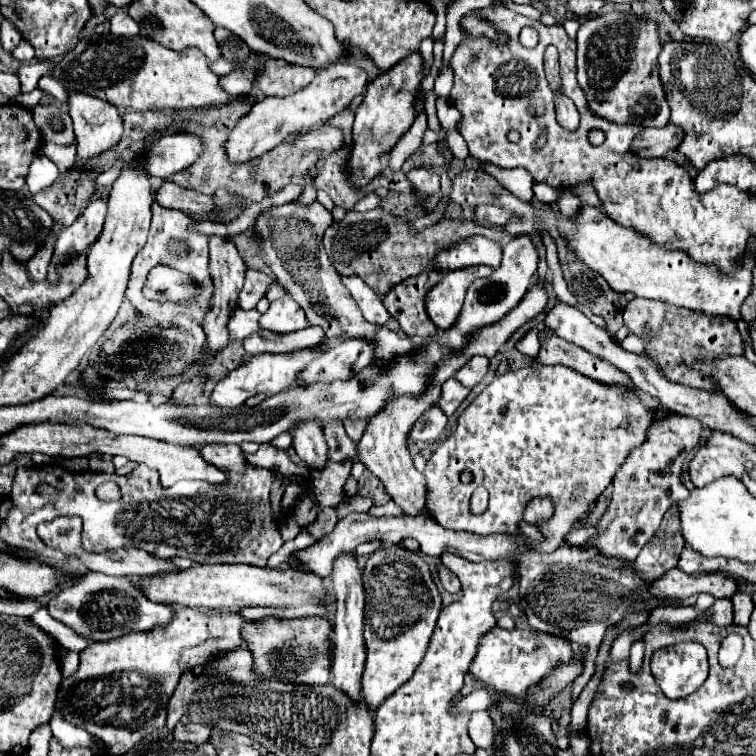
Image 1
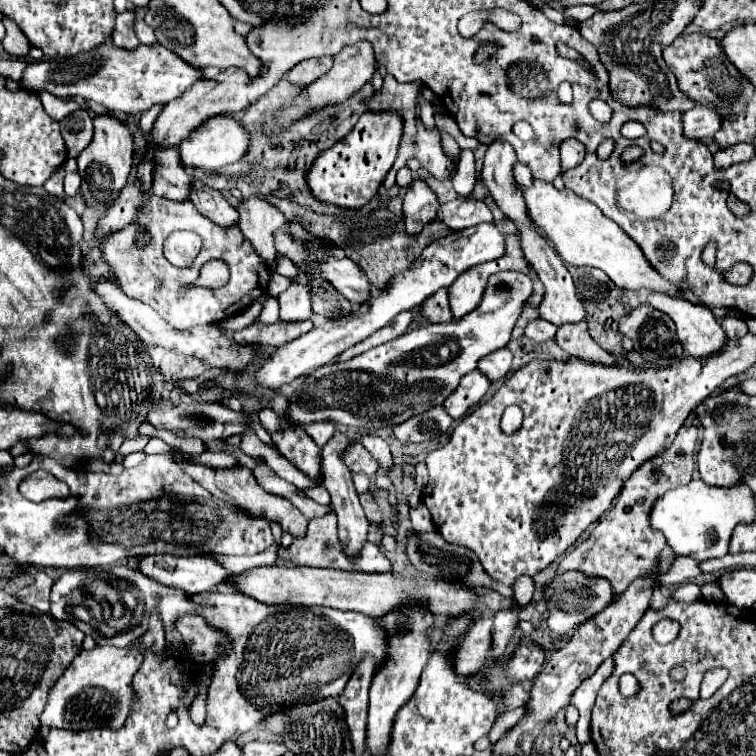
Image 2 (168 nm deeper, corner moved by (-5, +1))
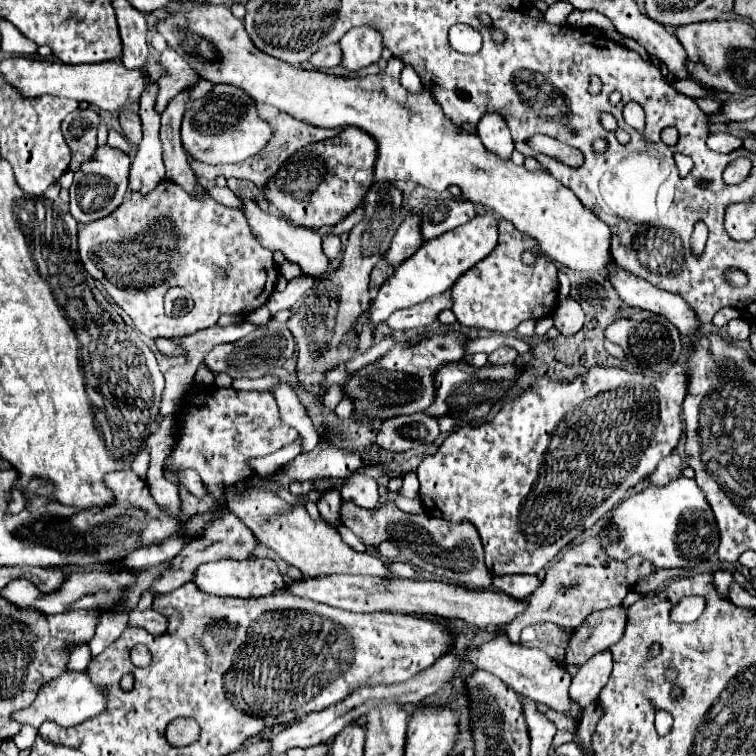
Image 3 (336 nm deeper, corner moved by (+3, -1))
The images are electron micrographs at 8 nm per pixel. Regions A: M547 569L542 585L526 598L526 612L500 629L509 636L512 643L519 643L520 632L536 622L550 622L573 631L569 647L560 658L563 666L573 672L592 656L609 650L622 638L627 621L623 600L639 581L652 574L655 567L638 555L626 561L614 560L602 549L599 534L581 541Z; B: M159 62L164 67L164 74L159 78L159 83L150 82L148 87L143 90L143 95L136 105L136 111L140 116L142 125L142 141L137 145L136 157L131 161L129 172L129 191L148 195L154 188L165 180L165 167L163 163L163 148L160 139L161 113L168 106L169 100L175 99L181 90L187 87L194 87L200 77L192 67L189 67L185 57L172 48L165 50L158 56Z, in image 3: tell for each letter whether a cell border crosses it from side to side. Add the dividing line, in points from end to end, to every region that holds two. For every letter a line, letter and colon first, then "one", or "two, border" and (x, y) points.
A: two, border (621, 605), (593, 611), (580, 625), (572, 630)
B: two, border (157, 83), (158, 92), (154, 107), (160, 113)

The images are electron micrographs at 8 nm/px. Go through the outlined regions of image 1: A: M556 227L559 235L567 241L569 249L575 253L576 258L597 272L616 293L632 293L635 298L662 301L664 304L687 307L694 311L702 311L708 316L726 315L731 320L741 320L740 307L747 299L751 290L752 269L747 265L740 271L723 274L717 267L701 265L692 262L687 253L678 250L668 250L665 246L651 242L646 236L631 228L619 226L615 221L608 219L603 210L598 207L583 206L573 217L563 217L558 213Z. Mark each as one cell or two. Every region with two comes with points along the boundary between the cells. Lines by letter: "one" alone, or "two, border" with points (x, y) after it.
A: one

